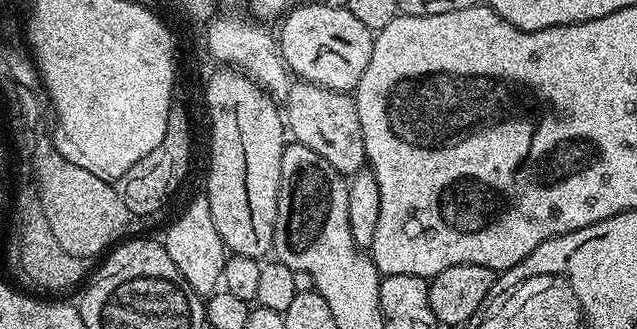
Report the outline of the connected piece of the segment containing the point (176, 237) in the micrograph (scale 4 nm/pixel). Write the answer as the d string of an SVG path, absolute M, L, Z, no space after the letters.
M206 197L195 199L171 224L167 232L161 235L165 253L173 260L173 265L181 269L181 277L189 281L191 288L201 297L210 297L220 290L223 282L223 266L229 254L221 241L221 233L217 233L217 225L213 225L213 213L209 209Z

